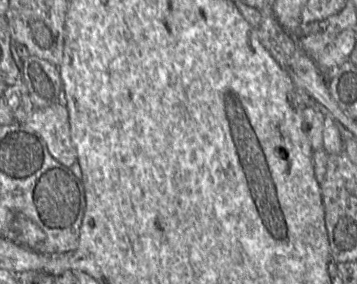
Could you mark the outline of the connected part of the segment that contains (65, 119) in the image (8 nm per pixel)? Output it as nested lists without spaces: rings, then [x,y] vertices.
[[[55,104],[46,108],[36,108],[19,124],[38,133],[49,153],[62,165],[69,168],[77,161],[77,153],[70,136],[69,114],[65,105]]]

